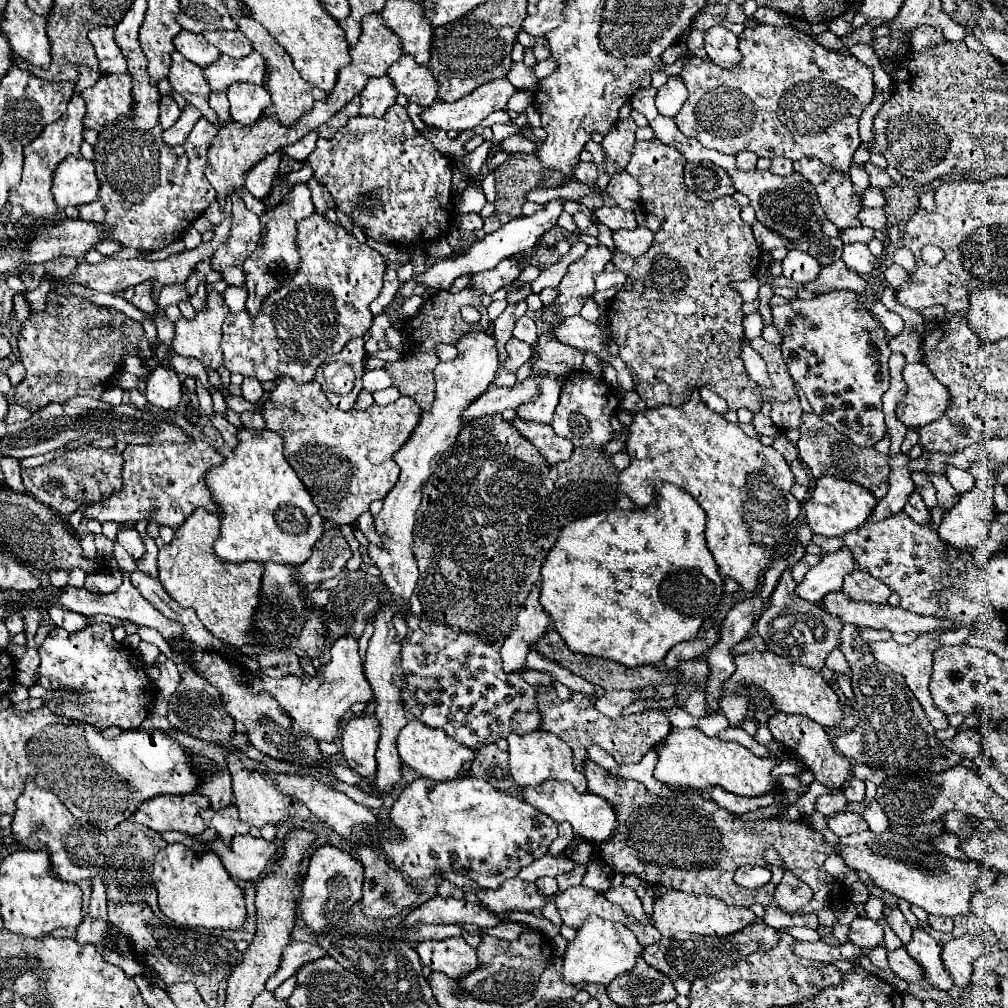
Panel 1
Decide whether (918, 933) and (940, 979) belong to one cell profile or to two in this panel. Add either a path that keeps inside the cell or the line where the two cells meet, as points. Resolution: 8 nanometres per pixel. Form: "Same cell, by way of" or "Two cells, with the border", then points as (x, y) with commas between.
Same cell, by way of (932, 945), (936, 979)

